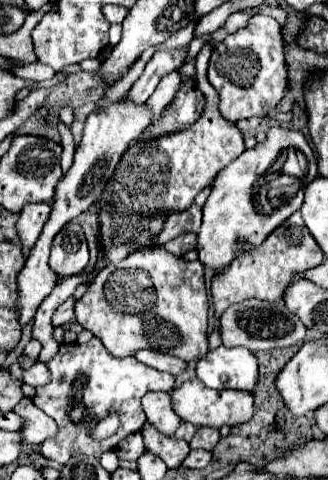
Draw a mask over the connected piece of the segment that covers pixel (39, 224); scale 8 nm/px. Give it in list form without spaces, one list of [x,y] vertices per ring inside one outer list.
[[[51,202],[47,204],[27,204],[23,212],[19,212],[17,220],[17,232],[25,246],[33,246],[39,238],[39,232],[43,230],[43,224],[47,222],[47,216],[51,212]]]

